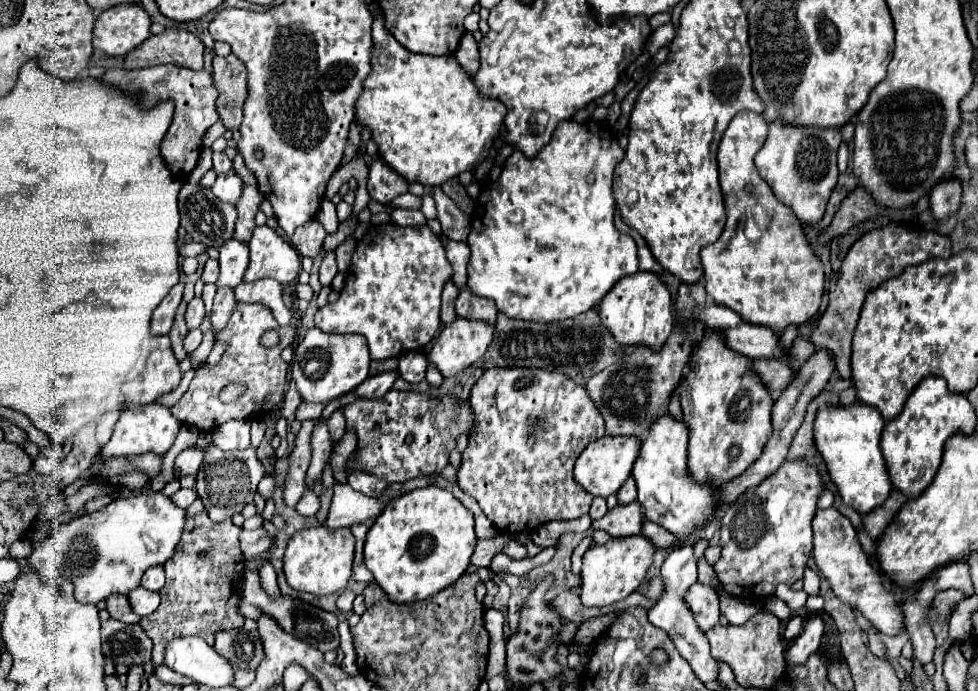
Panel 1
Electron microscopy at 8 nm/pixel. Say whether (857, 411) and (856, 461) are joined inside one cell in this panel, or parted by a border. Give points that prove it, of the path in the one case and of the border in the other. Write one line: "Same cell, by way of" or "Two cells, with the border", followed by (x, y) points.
Same cell, by way of (860, 425)

